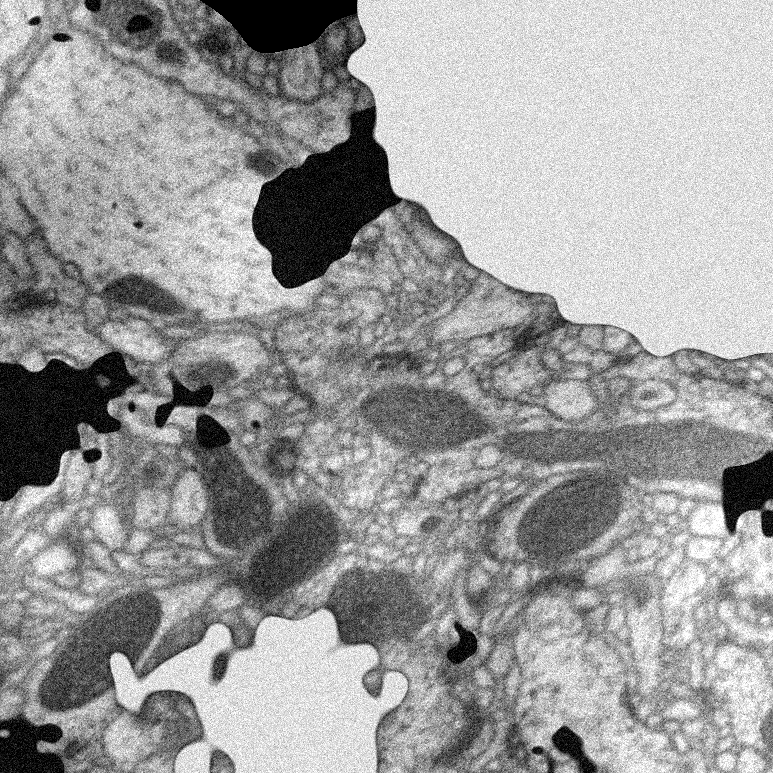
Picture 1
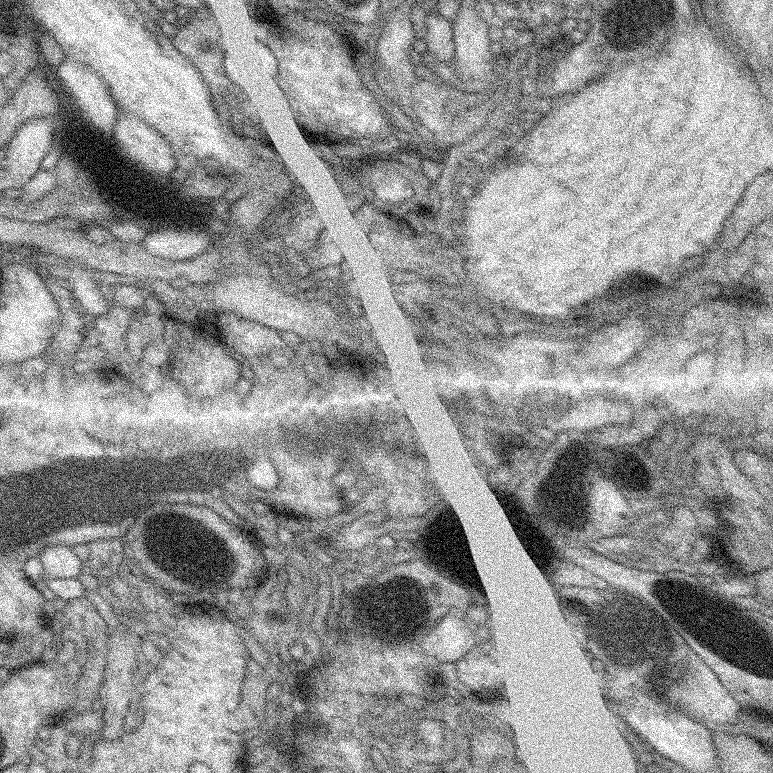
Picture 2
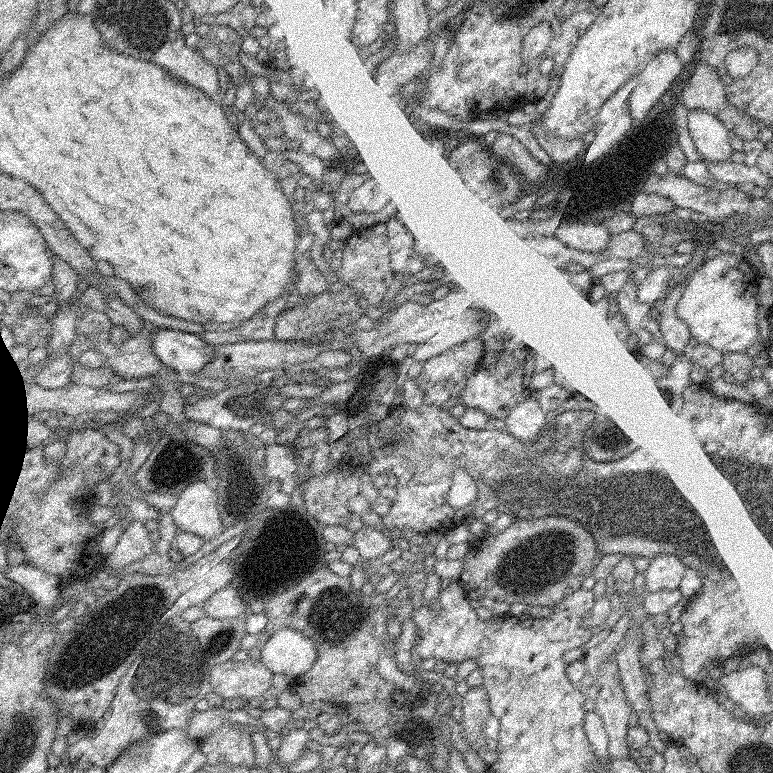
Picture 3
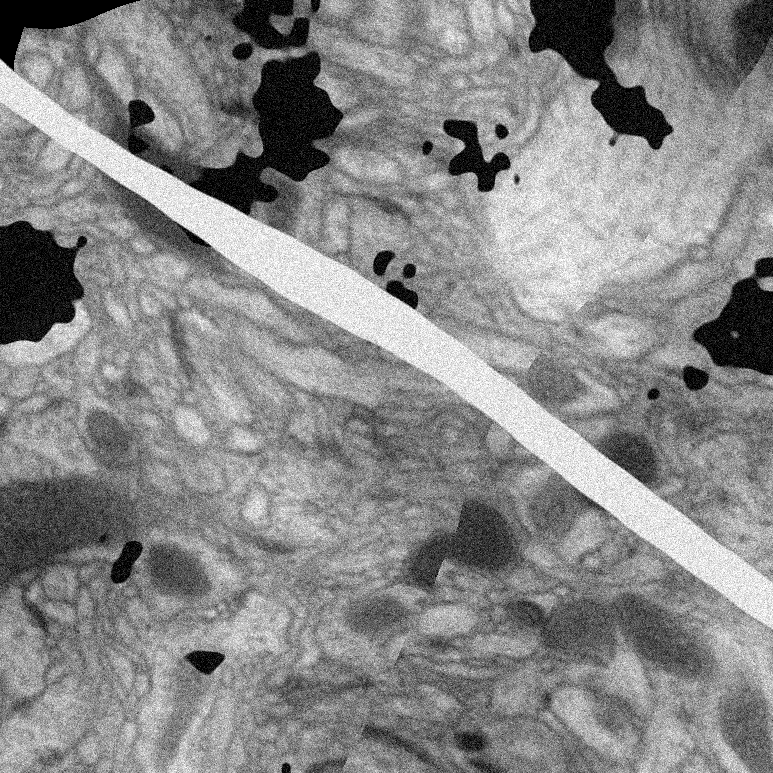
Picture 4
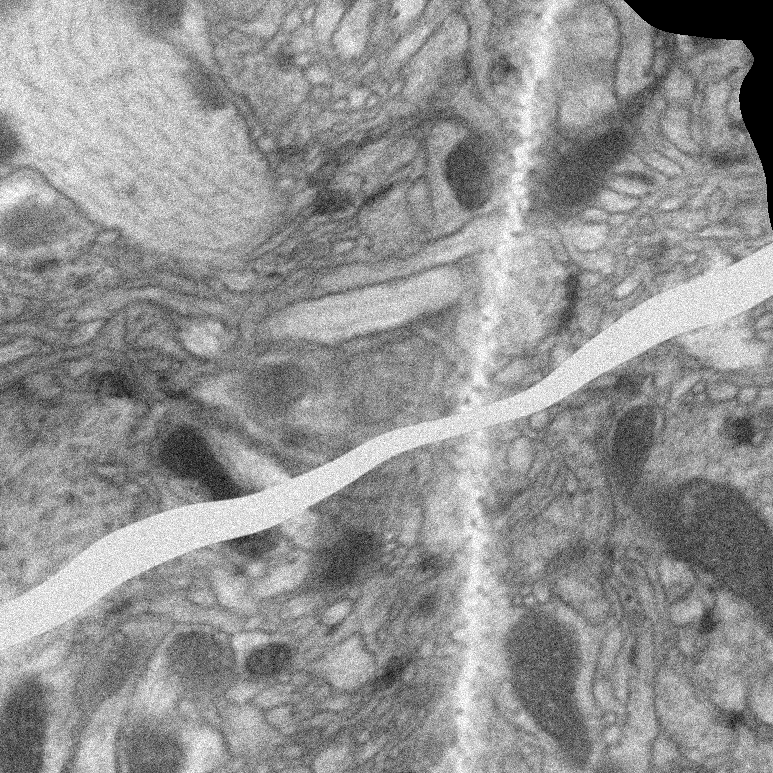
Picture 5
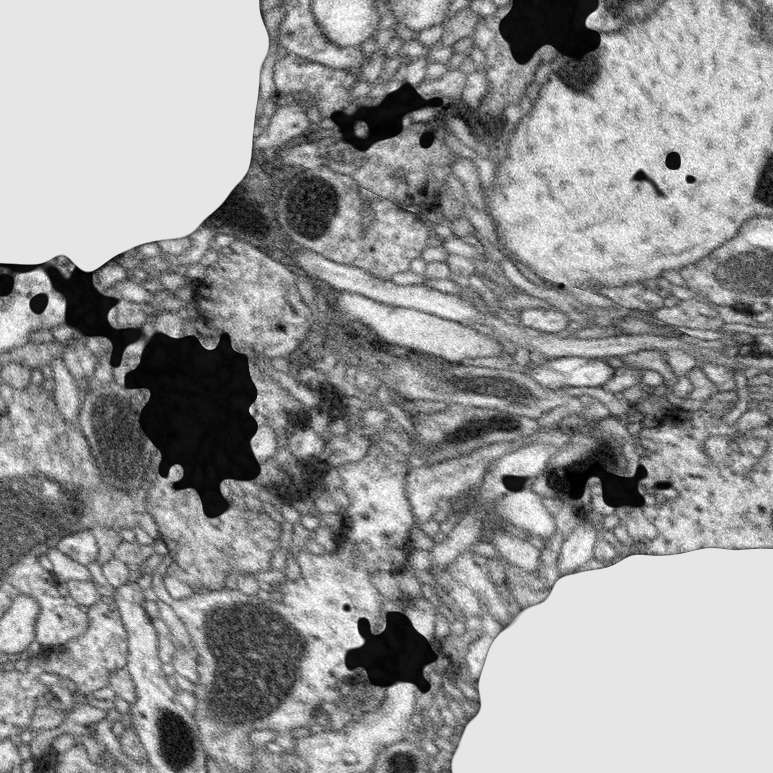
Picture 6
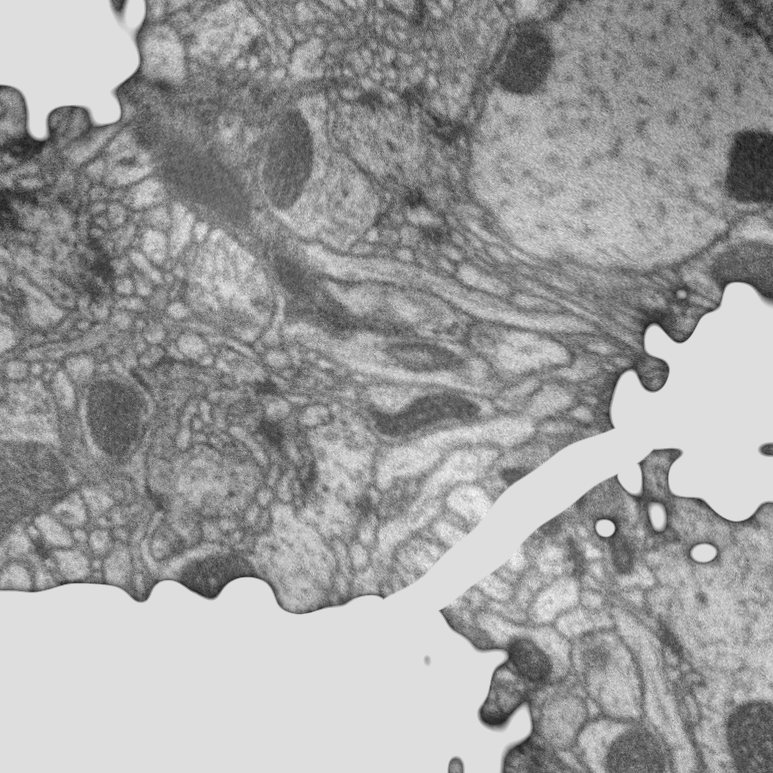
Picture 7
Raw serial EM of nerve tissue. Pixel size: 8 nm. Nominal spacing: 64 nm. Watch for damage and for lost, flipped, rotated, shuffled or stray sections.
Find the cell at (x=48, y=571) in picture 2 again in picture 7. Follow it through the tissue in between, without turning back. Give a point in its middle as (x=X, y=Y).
(x=71, y=510)

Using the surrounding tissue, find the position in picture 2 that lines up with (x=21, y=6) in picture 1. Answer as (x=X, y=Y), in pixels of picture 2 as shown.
(x=744, y=10)

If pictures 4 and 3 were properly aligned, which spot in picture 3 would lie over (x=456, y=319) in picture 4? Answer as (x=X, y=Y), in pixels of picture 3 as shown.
(x=306, y=332)

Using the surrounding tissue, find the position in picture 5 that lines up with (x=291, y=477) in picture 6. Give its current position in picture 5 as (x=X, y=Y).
(x=500, y=487)

